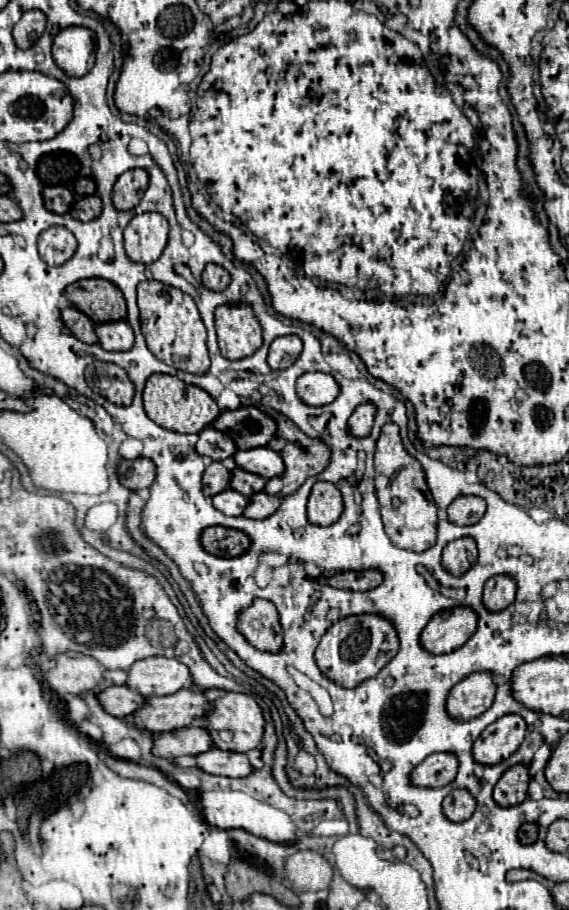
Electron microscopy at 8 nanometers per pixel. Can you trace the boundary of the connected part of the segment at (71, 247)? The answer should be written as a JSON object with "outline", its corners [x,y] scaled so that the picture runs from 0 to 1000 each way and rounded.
{"outline":[[[86,249],[69,258],[69,280],[83,291],[111,291],[132,276],[135,263],[114,249]]]}

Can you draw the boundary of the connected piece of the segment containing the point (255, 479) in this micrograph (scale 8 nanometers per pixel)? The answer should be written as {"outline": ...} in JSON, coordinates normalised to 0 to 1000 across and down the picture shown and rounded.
{"outline":[[[409,515],[409,526],[406,526],[406,537],[420,540],[424,544],[438,546],[438,544],[448,544],[455,540],[466,537],[466,526],[448,522],[448,520],[438,520],[438,518],[427,518],[427,515]]]}

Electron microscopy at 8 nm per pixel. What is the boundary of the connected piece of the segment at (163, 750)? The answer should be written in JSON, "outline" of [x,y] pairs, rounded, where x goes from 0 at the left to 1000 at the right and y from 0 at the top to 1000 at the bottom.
{"outline":[[[336,797],[336,799],[322,799],[301,805],[286,805],[279,808],[279,812],[269,819],[269,827],[276,832],[290,832],[290,834],[311,834],[322,830],[353,830],[367,823],[374,823],[374,812],[364,805],[364,801]]]}

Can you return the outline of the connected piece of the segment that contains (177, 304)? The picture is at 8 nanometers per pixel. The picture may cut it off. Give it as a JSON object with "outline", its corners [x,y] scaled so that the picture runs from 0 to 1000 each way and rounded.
{"outline":[[[248,309],[241,313],[241,333],[258,381],[276,395],[343,412],[367,408],[371,397],[364,386],[364,364],[336,324],[325,324],[318,318],[297,315],[290,311]]]}

